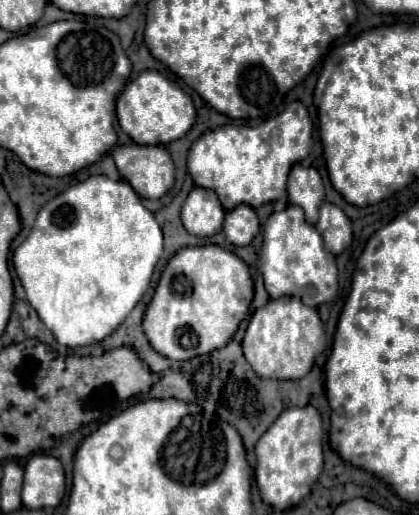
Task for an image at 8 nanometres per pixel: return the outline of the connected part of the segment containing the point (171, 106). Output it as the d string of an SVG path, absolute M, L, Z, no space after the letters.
M155 70L141 72L117 98L117 120L125 134L137 144L167 146L173 140L183 138L195 122L193 100L169 78Z

